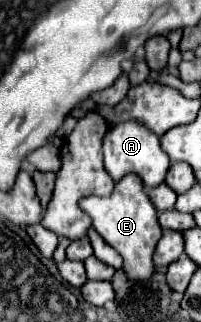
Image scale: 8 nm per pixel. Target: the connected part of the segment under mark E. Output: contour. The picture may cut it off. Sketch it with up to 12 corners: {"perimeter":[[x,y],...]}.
{"perimeter":[[139,175],[79,207],[125,259],[149,279],[161,239],[157,209]]}

